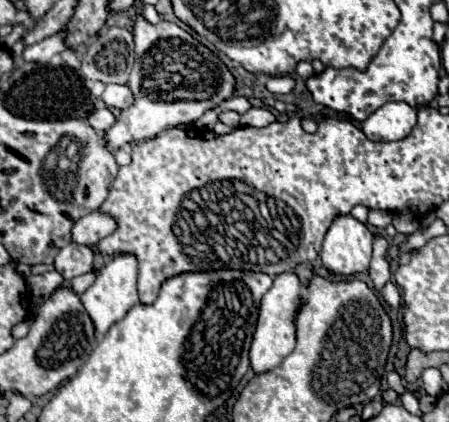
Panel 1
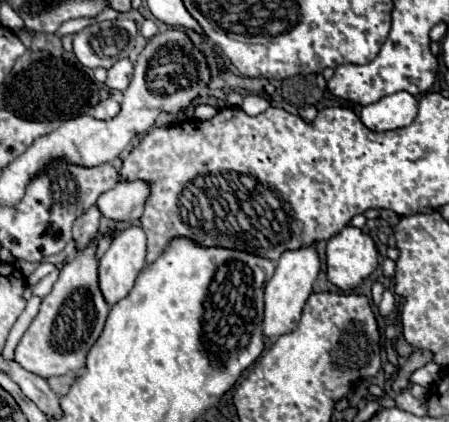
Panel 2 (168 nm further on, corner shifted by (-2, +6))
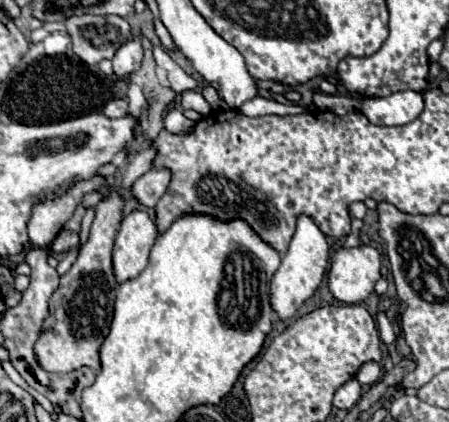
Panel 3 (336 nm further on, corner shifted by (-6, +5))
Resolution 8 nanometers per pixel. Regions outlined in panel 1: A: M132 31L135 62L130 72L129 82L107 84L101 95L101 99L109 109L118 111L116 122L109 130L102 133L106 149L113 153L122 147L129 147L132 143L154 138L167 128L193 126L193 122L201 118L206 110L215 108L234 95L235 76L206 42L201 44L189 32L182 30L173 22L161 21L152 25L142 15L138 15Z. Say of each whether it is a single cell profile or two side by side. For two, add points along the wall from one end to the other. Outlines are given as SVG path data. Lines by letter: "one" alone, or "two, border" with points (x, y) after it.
A: two, border (128, 84), (132, 92), (132, 102), (127, 107), (118, 111)

